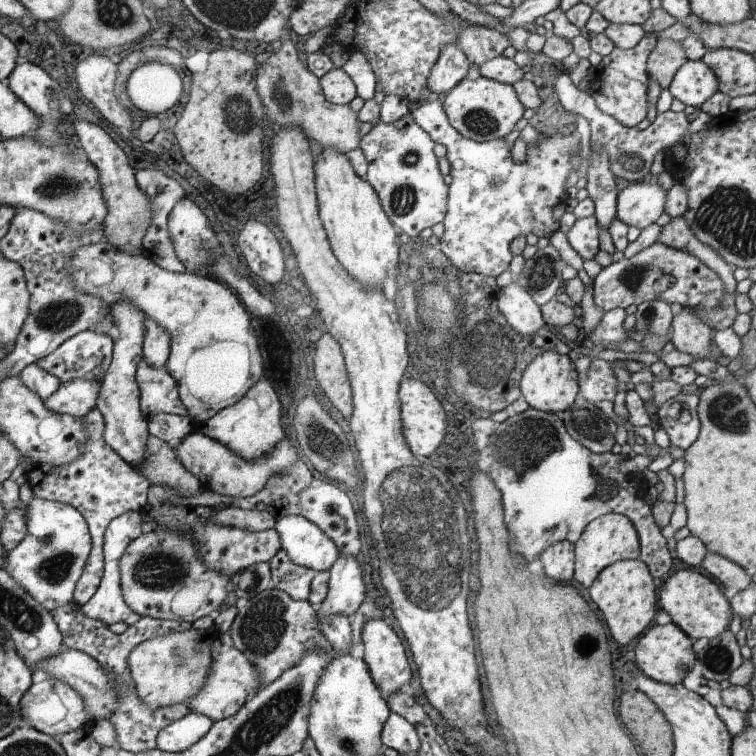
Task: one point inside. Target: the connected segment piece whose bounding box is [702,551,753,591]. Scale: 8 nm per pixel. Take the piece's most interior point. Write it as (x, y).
(728, 573)

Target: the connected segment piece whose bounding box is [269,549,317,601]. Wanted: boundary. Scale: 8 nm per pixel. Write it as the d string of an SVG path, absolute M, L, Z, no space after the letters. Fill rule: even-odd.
M283 549L269 561L269 564L272 588L286 592L292 599L309 600L316 571L294 564Z

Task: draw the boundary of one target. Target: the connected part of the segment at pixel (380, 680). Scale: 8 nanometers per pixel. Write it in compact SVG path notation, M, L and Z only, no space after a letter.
M370 618L362 628L361 641L364 643L363 660L385 697L399 692L402 686L410 682L406 650L384 620Z

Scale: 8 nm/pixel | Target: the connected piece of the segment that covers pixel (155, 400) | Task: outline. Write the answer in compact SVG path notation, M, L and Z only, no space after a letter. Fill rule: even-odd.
M142 361L136 370L139 383L139 406L147 420L166 412L177 416L188 416L184 404L178 398L176 380L165 368L152 368Z

